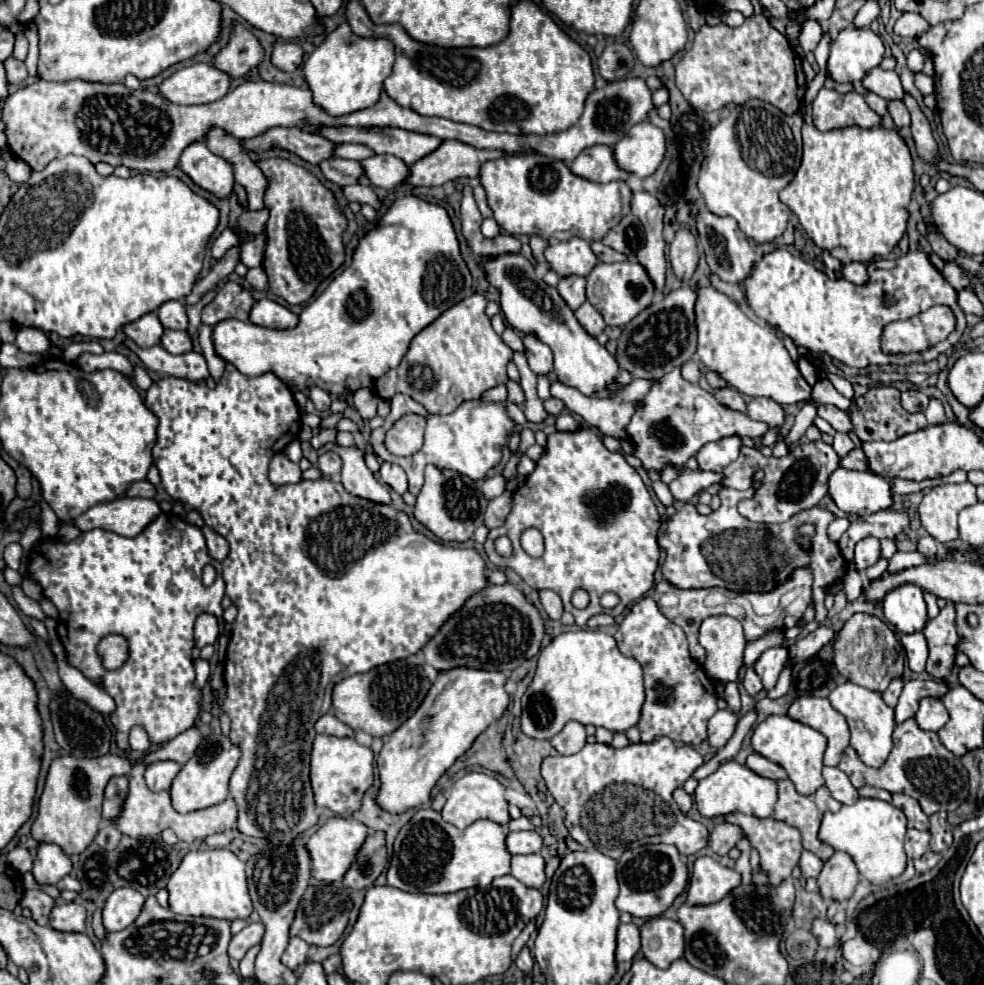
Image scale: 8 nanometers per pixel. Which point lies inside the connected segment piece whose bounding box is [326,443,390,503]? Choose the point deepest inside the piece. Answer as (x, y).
(356, 477)

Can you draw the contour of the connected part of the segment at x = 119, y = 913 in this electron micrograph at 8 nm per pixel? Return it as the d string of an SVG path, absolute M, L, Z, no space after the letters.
M130 887L114 889L114 893L108 897L102 911L106 931L126 929L136 921L142 907L144 907L144 897L136 889Z

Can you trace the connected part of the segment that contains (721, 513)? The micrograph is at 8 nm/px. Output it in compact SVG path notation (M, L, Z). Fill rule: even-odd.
M728 487L720 489L722 505L718 511L710 515L700 515L694 505L686 503L680 511L676 511L670 519L666 519L658 533L658 545L666 551L666 561L662 565L664 579L678 587L678 589L710 589L710 587L724 587L736 593L754 591L754 593L768 593L774 591L778 585L786 583L792 573L800 567L812 569L814 583L812 583L812 603L816 611L816 621L826 619L824 597L828 587L840 581L846 571L848 563L840 553L838 543L828 539L828 525L836 519L836 515L826 507L812 507L796 513L788 523L782 525L764 525L754 523L742 517L736 509L738 501L750 499L752 489L748 491L732 491ZM802 525L814 525L814 535L810 539L810 547L804 549L800 543L798 529Z

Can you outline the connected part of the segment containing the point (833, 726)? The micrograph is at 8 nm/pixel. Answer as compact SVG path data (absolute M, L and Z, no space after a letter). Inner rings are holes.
M798 697L788 709L788 717L826 735L828 747L824 753L824 765L840 763L840 757L850 743L850 729L846 717L838 713L826 697Z

